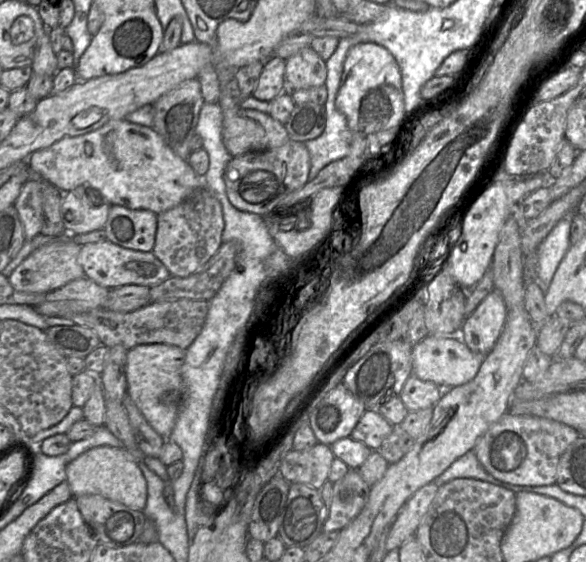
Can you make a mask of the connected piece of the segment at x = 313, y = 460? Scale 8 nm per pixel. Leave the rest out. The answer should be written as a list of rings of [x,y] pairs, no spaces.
[[[317,443],[313,447],[303,451],[291,450],[281,461],[279,475],[288,483],[301,483],[313,489],[320,490],[323,484],[328,480],[334,458],[331,447],[321,443]]]

